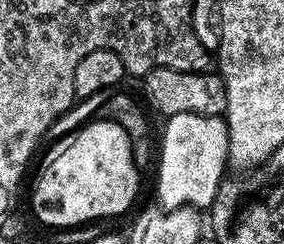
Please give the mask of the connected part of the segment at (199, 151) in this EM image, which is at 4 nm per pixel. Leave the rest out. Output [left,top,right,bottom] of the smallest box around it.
[156,112,229,210]

